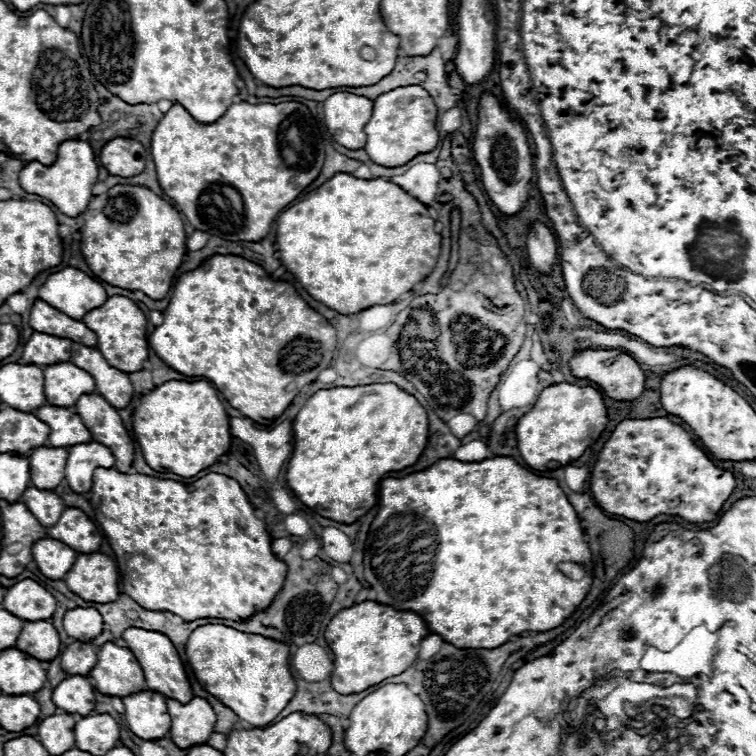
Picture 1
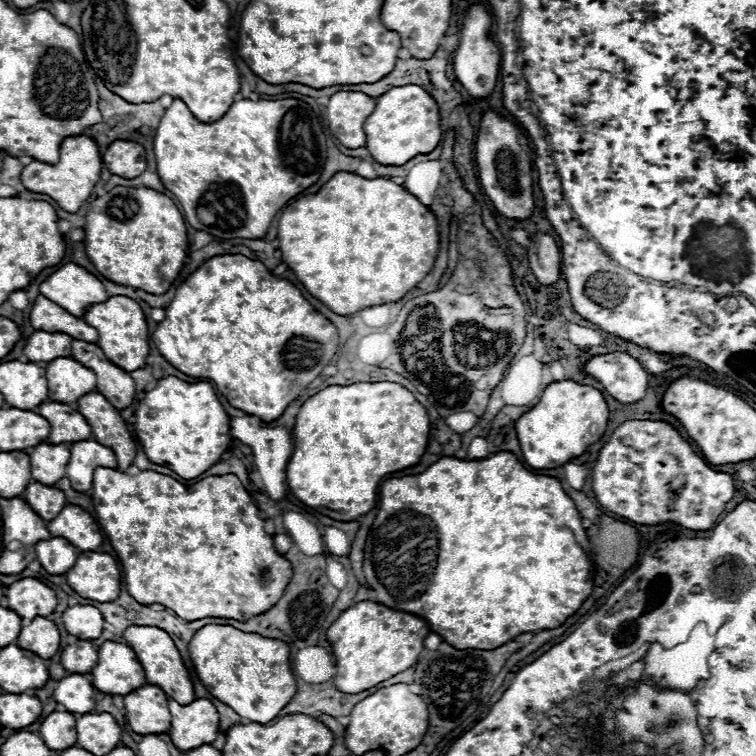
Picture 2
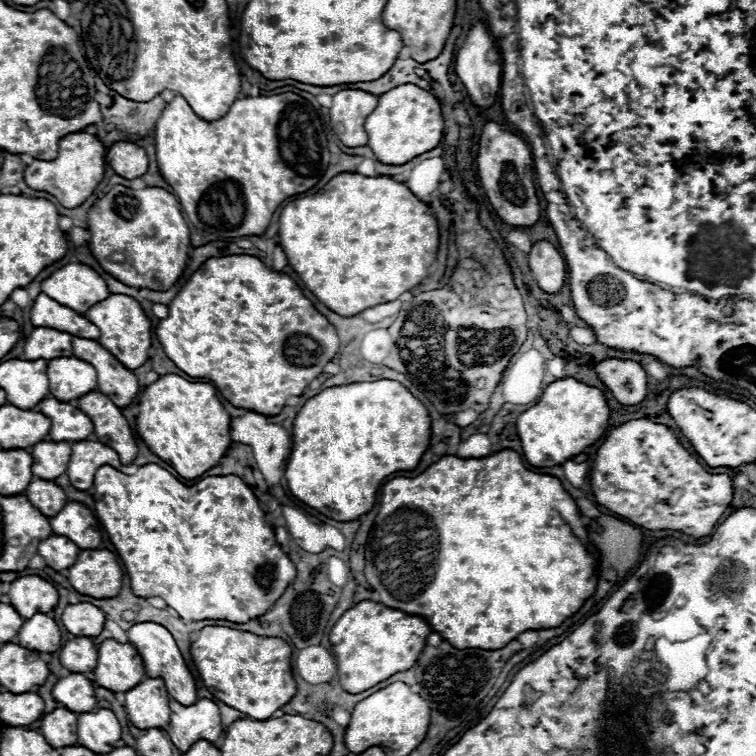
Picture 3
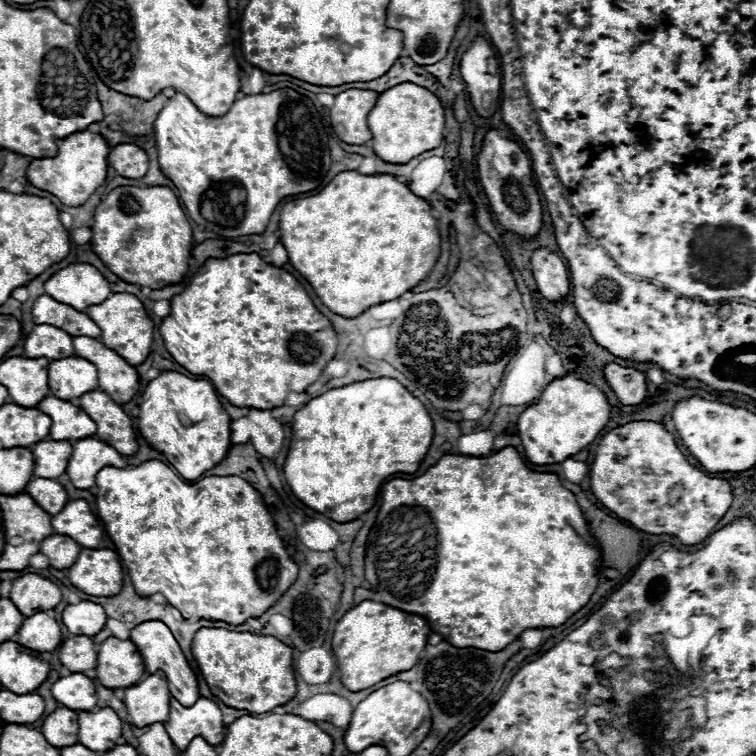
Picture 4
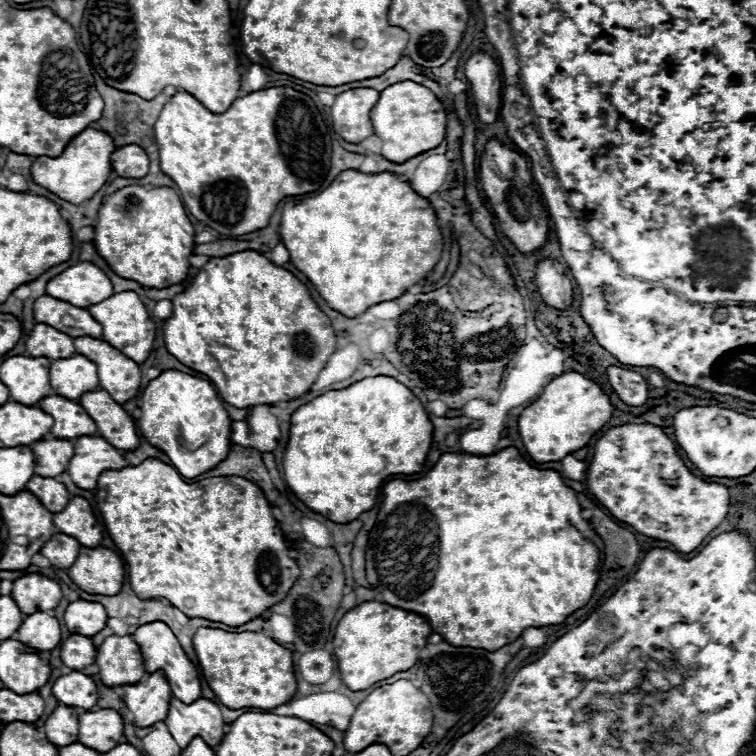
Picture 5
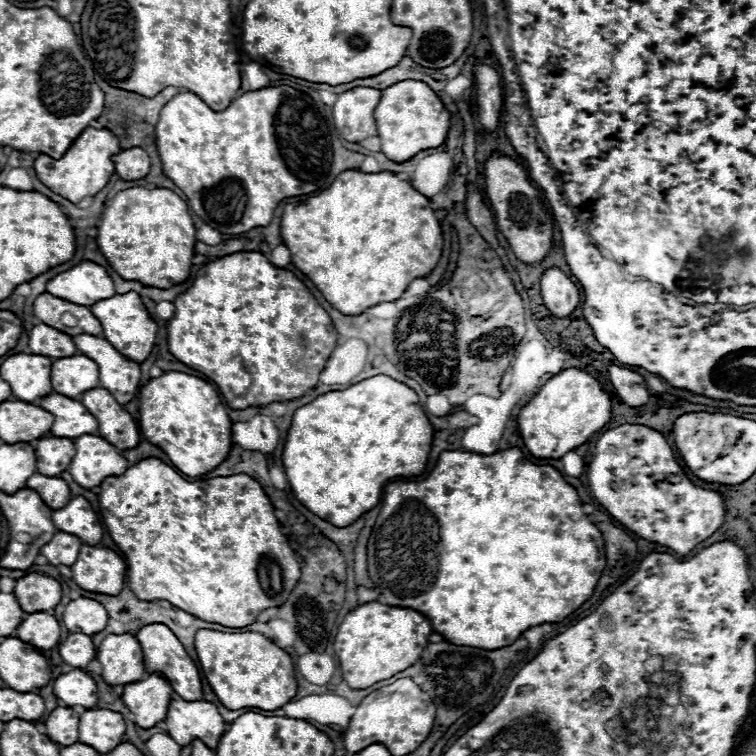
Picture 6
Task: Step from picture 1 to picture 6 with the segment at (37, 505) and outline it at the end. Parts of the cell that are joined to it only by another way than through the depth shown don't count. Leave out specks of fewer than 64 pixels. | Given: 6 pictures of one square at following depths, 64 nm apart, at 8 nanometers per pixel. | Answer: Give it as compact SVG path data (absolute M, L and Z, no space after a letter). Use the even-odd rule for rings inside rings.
M36 472L36 474L32 474L28 478L26 486L32 488L32 490L36 490L40 494L40 498L52 510L64 508L70 502L70 498L72 498L68 484L62 478L58 478L58 476L42 476L42 474Z

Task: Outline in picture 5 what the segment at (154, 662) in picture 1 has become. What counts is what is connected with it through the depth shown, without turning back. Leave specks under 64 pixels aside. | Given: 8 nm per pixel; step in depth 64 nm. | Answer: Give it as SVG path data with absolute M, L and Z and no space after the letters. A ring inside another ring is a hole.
M150 622L150 624L144 624L140 626L132 638L136 640L136 644L140 644L140 652L144 656L144 668L146 672L156 672L156 670L162 670L170 688L172 688L172 694L178 698L178 700L184 700L184 704L192 704L192 700L198 700L200 694L202 694L202 688L200 688L200 676L198 676L198 670L196 666L190 662L190 658L186 656L186 652L182 650L178 638L172 634L172 630L164 624L164 622Z

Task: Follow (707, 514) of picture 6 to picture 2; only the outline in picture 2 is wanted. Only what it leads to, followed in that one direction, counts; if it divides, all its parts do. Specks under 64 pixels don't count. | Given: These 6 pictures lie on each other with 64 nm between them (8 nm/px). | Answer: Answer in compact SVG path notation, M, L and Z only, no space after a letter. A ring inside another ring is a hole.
M628 420L620 424L602 446L590 477L600 506L646 526L674 522L694 532L710 530L734 496L732 476L714 472L668 422Z

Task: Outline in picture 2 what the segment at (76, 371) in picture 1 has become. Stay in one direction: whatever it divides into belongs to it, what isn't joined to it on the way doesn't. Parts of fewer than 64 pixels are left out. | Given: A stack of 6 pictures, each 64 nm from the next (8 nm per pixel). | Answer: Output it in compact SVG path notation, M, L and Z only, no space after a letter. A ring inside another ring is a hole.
M56 358L46 364L46 380L48 380L48 398L60 404L70 404L76 402L80 396L96 390L96 374L76 362L74 358Z

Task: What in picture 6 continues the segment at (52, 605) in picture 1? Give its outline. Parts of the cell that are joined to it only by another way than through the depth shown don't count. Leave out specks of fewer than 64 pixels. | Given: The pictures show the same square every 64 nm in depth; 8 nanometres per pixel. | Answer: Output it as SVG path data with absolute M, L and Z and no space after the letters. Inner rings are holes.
M34 572L16 580L14 596L24 612L44 612L60 602L62 588L58 580Z

